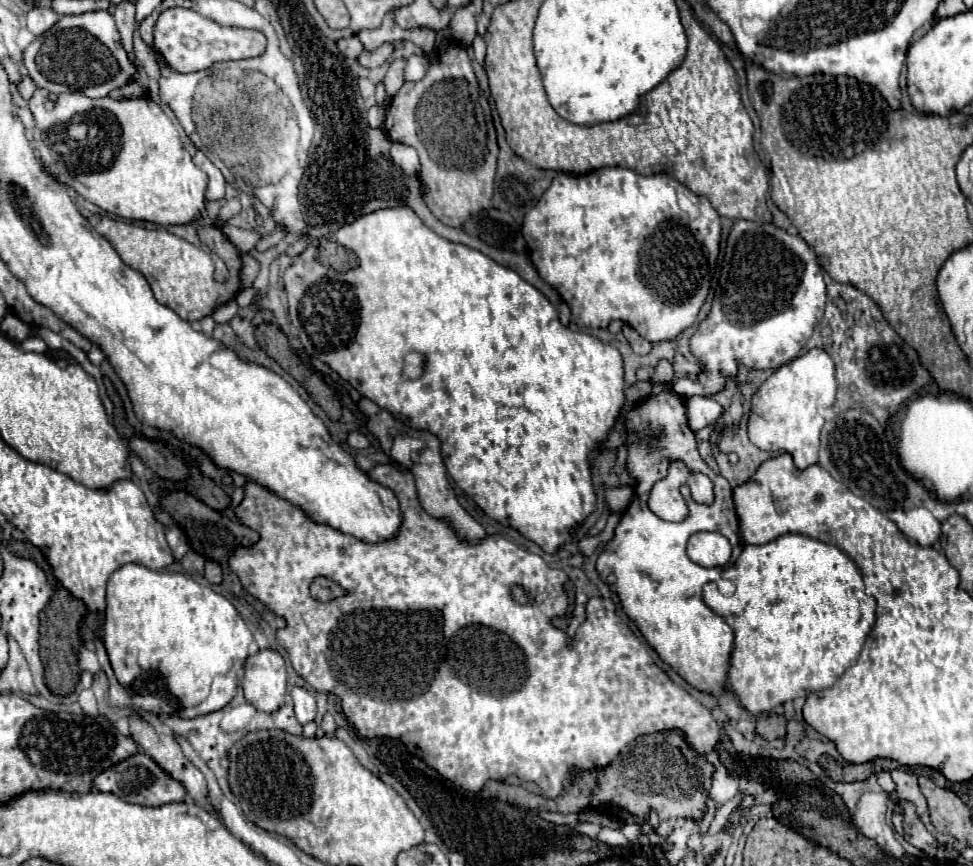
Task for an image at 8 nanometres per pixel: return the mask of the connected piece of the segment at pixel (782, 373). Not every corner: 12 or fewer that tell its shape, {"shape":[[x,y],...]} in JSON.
{"shape":[[810,349],[754,393],[750,441],[818,463],[836,365]]}

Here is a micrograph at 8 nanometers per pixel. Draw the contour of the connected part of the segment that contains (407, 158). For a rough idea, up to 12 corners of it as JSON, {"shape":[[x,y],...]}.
{"shape":[[402,143],[390,149],[404,175],[418,175],[418,153]]}

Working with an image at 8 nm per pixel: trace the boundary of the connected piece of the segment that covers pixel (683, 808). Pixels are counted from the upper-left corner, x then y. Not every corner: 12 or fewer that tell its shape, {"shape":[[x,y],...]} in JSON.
{"shape":[[678,731],[598,769],[594,805],[658,835],[706,815],[714,765]]}

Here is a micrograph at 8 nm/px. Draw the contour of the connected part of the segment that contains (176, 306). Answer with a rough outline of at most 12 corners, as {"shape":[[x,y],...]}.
{"shape":[[98,217],[94,229],[186,321],[240,291],[240,253],[218,227],[202,241]]}

